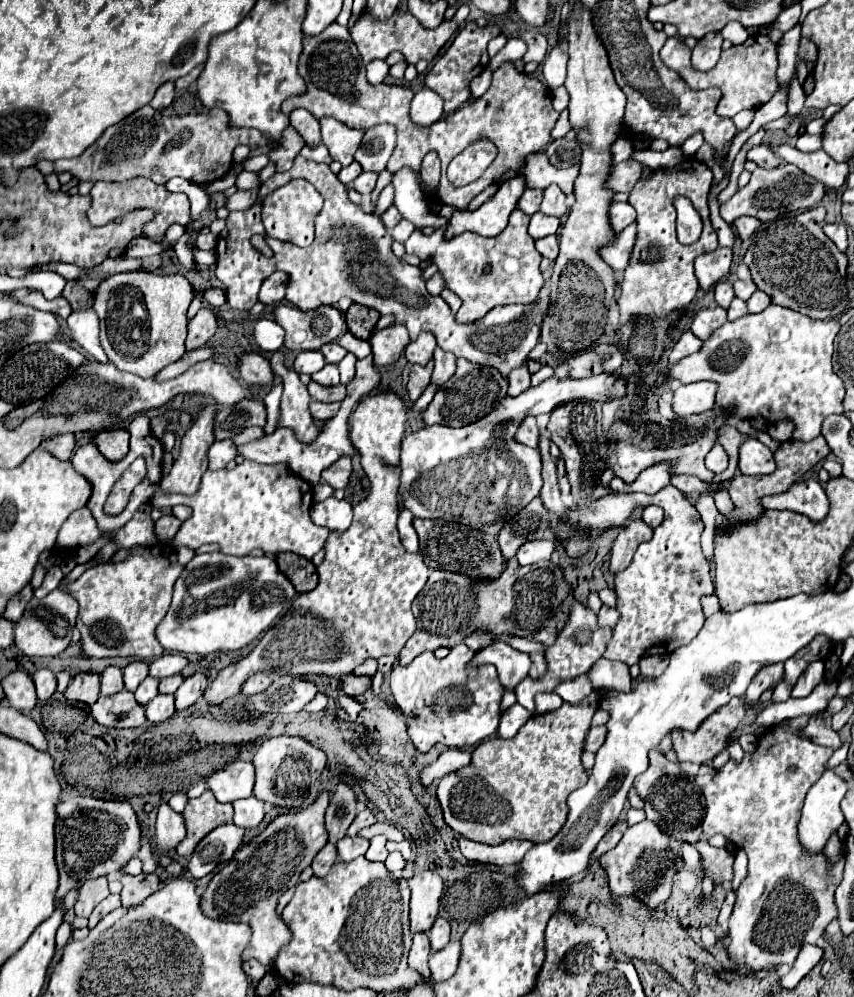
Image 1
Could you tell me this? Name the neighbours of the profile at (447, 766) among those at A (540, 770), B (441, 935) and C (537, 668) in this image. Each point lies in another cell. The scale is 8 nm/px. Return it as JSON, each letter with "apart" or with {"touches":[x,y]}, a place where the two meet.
{"A":{"touches":[459,768]},"B":"apart","C":"apart"}

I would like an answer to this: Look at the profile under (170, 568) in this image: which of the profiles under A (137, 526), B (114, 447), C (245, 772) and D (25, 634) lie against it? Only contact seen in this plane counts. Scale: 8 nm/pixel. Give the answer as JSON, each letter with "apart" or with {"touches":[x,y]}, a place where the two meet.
{"A":{"touches":[143,545]},"B":"apart","C":"apart","D":{"touches":[76,602]}}

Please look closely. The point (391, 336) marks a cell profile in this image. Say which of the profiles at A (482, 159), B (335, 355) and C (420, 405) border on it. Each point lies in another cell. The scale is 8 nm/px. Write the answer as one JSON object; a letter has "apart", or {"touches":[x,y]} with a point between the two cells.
{"A":"apart","B":"apart","C":"apart"}

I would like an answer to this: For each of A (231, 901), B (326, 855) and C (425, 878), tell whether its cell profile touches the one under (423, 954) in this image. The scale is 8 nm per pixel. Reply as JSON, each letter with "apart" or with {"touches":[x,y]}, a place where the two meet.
{"A":"apart","B":"apart","C":{"touches":[419,932]}}

